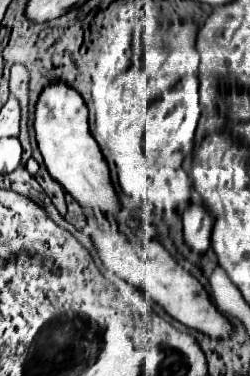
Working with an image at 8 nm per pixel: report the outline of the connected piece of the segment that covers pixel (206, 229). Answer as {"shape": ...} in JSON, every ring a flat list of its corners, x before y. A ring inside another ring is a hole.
{"shape":[[191,203,185,209,185,213,183,213,183,241,193,253,203,255,209,249,211,225,213,225,213,219,211,219,211,215,207,215,205,207]]}

